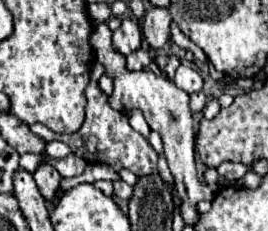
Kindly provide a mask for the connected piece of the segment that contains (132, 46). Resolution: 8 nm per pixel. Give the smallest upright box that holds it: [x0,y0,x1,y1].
[112,19,142,55]

